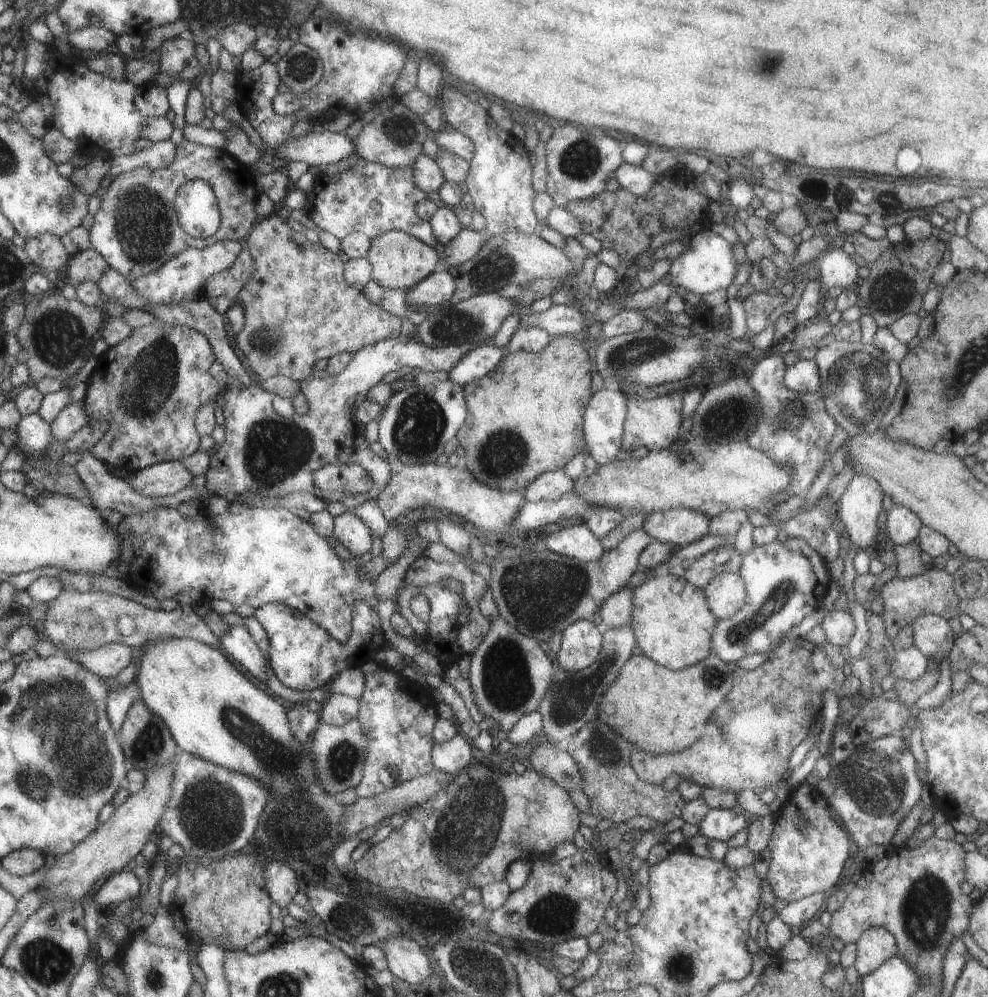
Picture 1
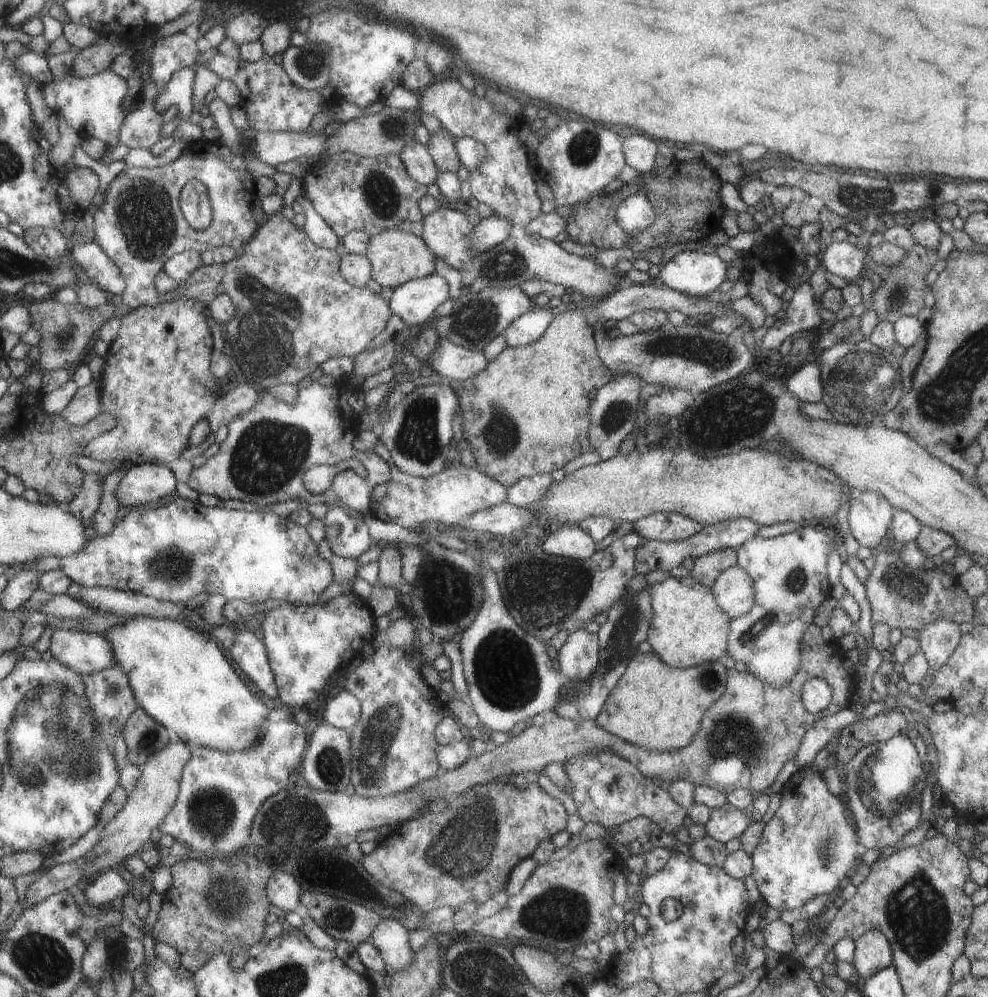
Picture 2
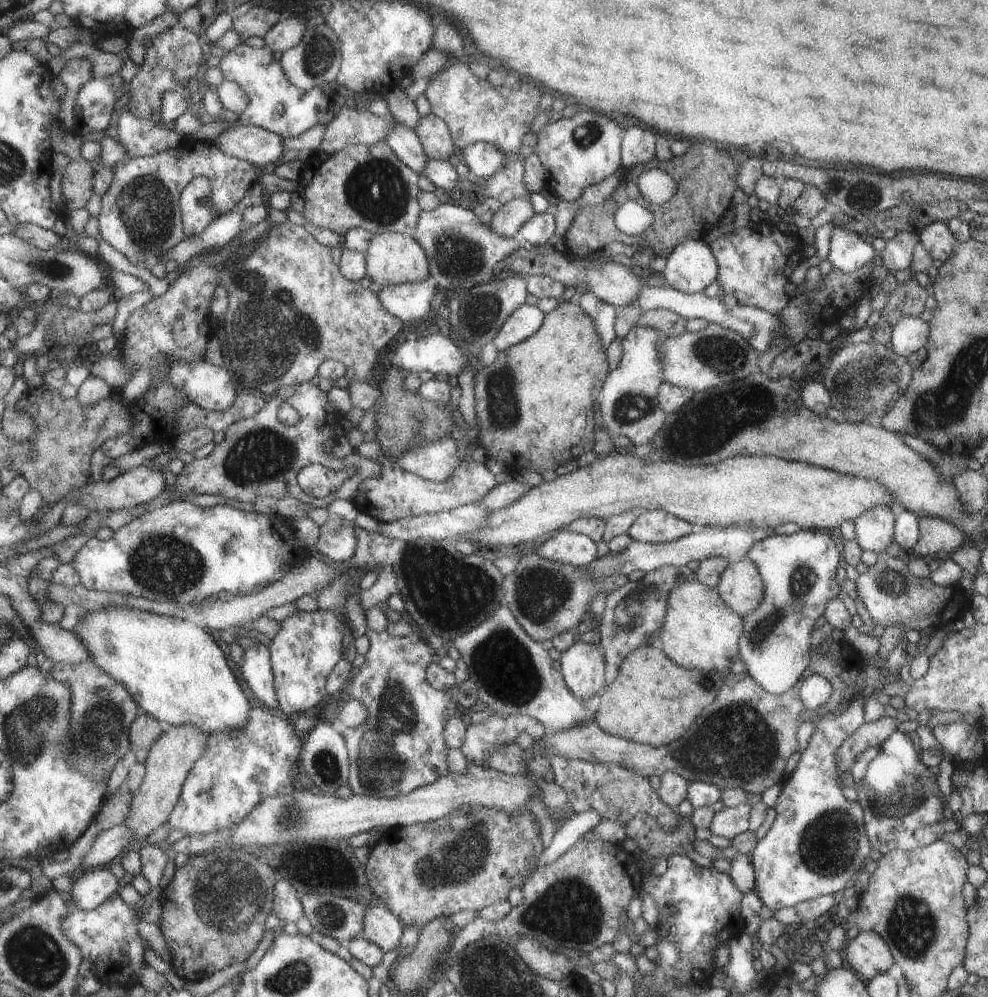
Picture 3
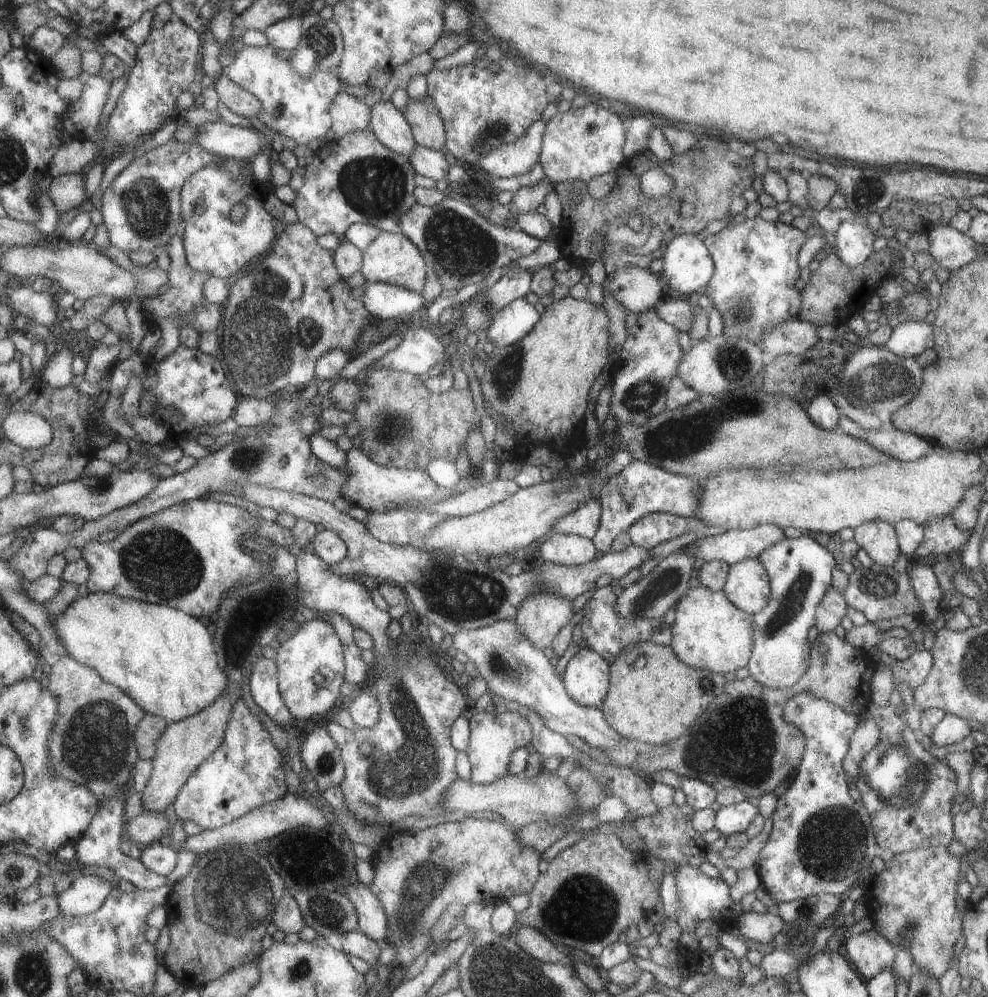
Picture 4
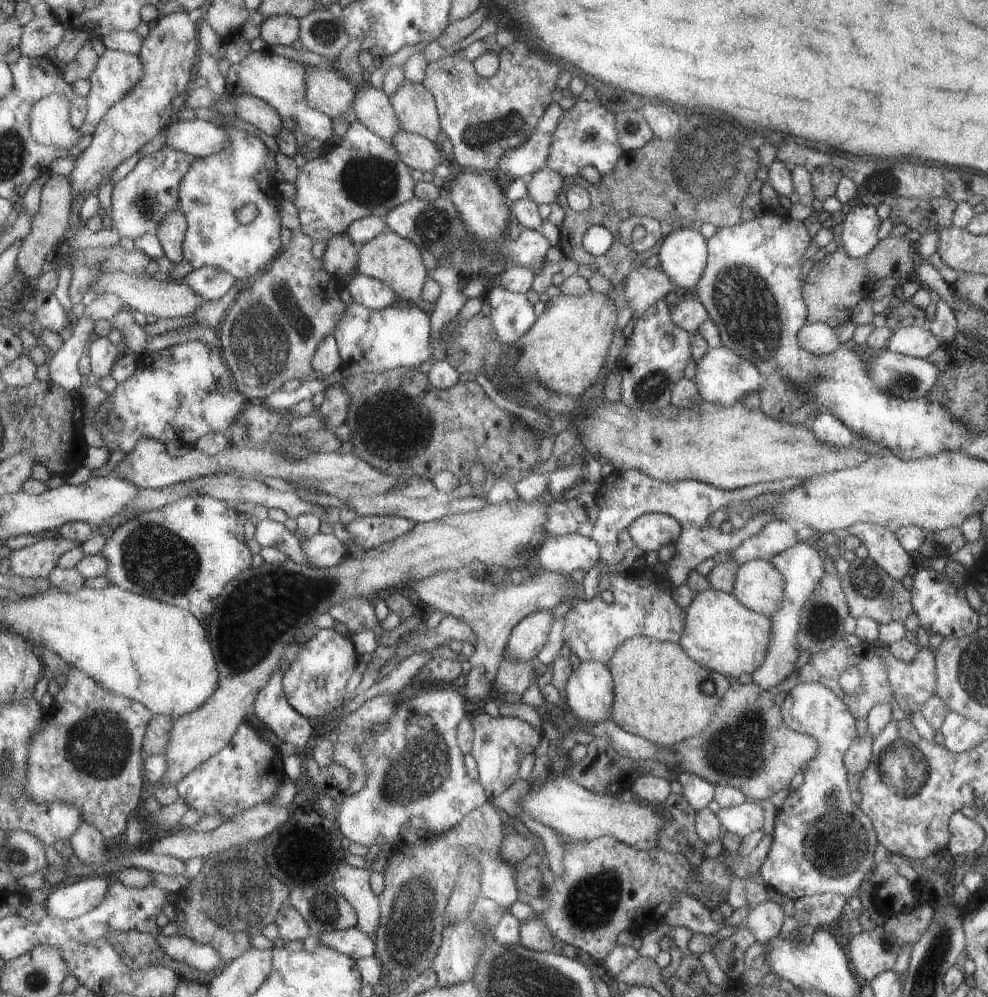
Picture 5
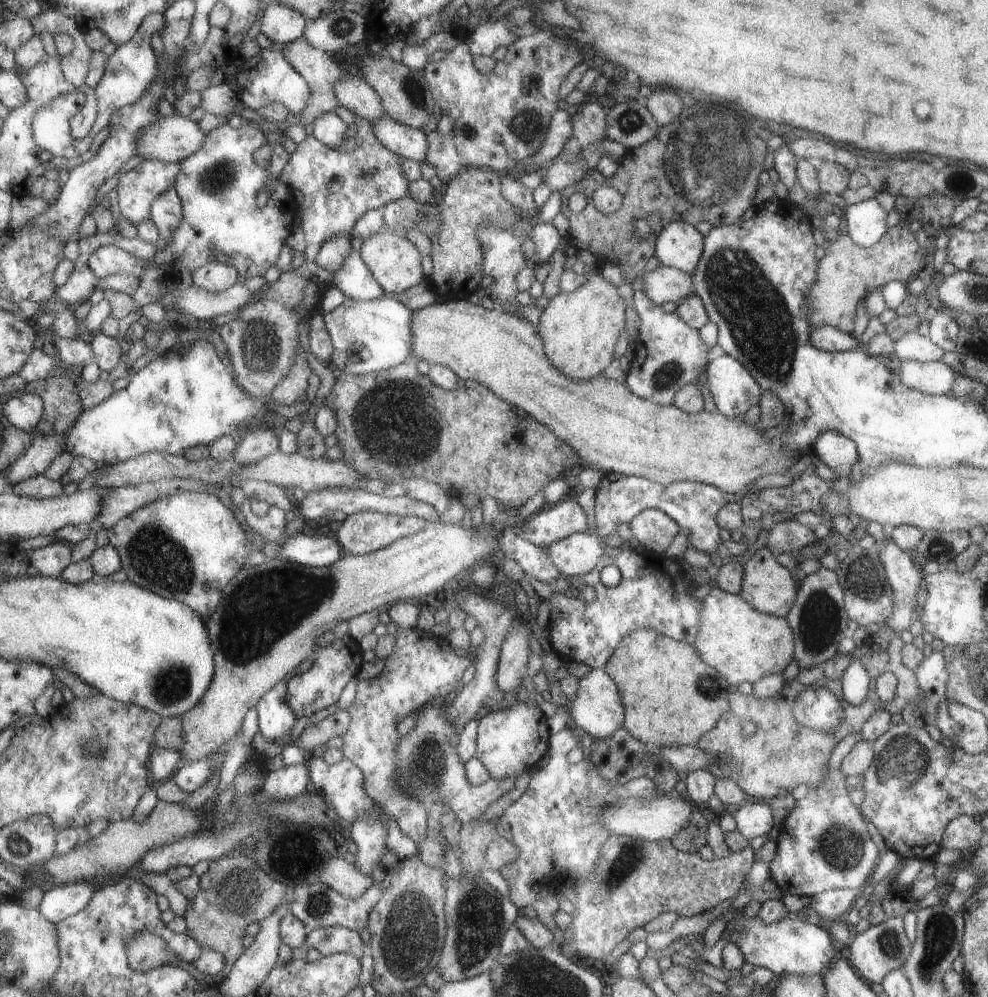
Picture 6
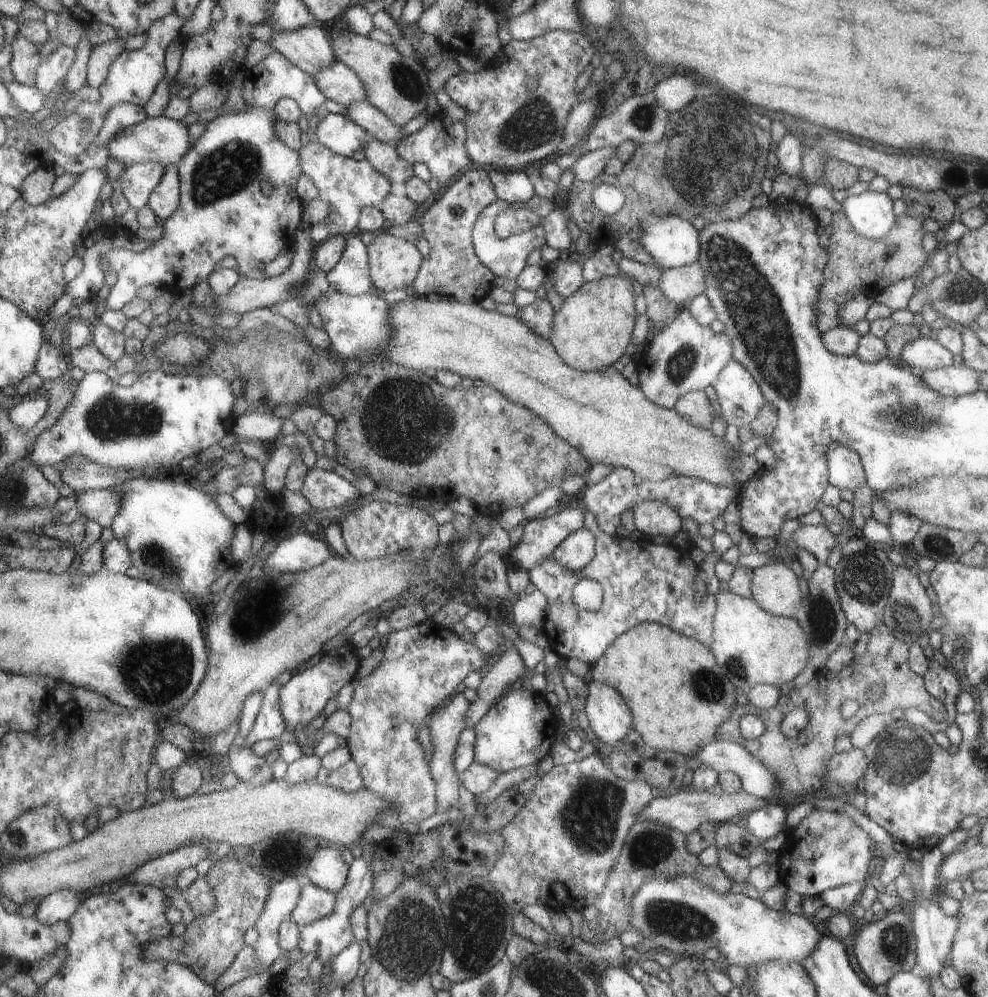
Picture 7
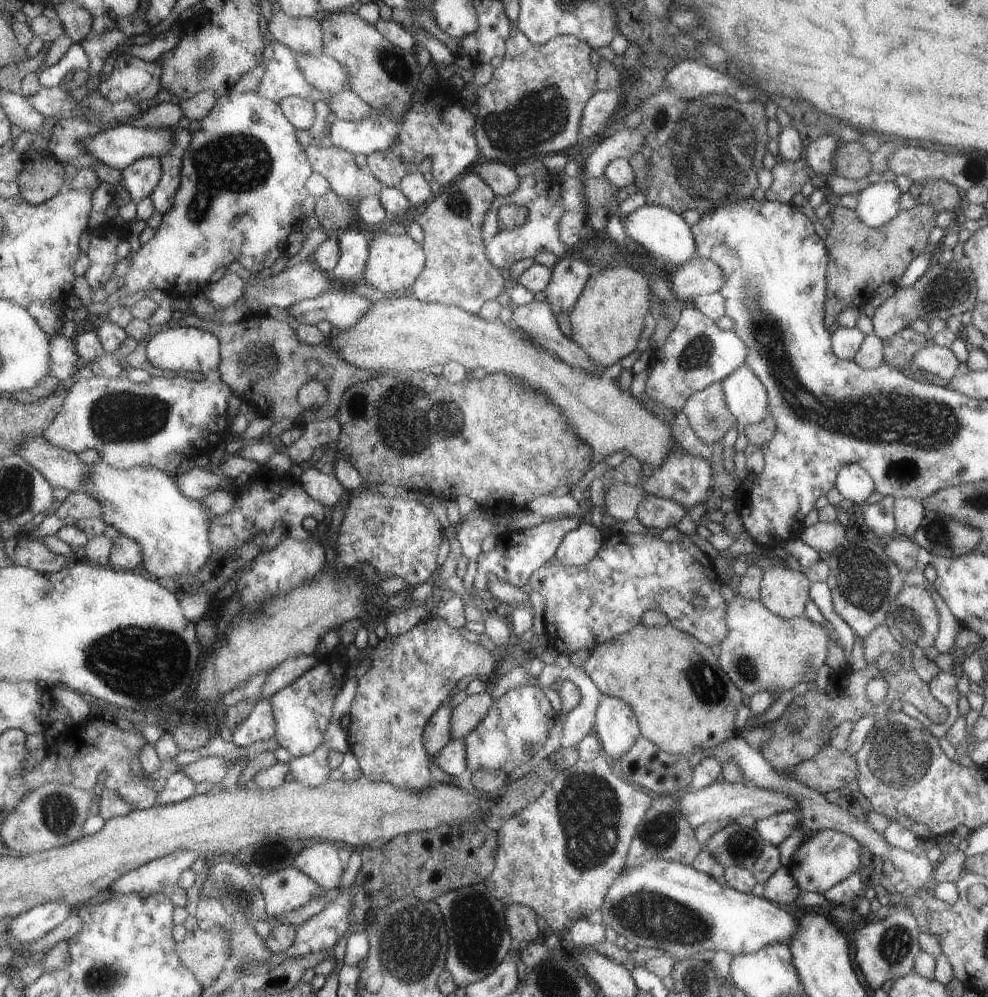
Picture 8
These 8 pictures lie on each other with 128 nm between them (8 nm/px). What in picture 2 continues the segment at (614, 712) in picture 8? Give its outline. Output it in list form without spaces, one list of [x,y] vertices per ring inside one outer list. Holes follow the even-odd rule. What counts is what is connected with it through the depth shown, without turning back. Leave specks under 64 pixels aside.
[[[583,628],[570,631],[567,641],[555,655],[556,668],[571,681],[585,681],[599,663],[599,638]]]

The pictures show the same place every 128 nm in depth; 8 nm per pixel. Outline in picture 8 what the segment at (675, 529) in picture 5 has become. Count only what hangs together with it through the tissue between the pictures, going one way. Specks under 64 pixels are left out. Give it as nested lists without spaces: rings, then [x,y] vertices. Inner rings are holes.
[[[649,496],[637,507],[636,519],[647,529],[655,528],[664,531],[676,527],[689,510],[669,499]]]

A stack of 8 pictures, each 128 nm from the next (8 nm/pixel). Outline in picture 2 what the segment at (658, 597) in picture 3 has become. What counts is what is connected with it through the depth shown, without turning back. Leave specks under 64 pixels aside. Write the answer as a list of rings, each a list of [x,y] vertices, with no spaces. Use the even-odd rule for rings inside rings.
[[[646,585],[639,593],[626,590],[622,597],[607,610],[608,620],[600,626],[597,633],[599,638],[599,663],[595,673],[585,681],[571,681],[564,678],[561,686],[561,698],[554,714],[570,720],[581,721],[595,720],[600,714],[610,691],[620,680],[620,674],[626,670],[630,658],[636,654],[640,642],[647,640],[653,617],[651,598],[649,597],[650,585]]]

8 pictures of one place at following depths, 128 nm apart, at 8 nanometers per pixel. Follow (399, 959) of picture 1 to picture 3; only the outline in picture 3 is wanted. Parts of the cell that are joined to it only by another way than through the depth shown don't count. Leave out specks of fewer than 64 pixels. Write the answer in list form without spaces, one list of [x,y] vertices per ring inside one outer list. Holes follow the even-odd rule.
[[[386,905],[368,906],[362,936],[379,944],[386,952],[396,950],[407,926]]]

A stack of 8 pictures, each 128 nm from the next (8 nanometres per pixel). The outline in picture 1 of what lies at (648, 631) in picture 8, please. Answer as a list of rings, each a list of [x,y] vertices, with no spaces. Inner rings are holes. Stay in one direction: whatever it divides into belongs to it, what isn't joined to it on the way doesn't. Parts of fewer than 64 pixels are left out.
[[[710,654],[706,660],[684,668],[684,670],[668,670],[650,662],[646,656],[632,656],[620,669],[616,680],[606,689],[599,704],[599,715],[602,722],[621,734],[627,741],[635,744],[638,749],[655,755],[677,753],[694,744],[706,730],[708,716],[712,710],[726,698],[728,690],[732,688],[732,671],[726,662]]]

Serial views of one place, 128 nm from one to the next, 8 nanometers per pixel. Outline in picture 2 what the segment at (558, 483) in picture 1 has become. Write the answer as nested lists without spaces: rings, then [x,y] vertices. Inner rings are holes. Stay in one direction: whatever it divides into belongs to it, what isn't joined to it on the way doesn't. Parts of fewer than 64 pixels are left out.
[[[540,473],[533,477],[524,477],[507,488],[505,502],[517,507],[528,508],[536,504],[553,485],[549,473]]]

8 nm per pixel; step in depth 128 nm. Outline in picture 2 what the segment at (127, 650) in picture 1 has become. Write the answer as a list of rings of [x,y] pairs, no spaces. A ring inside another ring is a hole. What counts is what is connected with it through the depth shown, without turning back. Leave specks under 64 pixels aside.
[[[59,628],[53,633],[50,650],[54,658],[82,675],[109,669],[117,663],[113,642],[103,633]]]

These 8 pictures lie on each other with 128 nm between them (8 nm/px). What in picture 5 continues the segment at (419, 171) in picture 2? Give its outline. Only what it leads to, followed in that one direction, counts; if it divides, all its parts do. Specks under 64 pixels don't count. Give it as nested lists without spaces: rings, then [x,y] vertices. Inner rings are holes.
[[[364,83],[358,85],[354,109],[355,118],[389,141],[393,142],[402,129],[391,96],[383,88],[376,88],[374,85],[366,87]]]

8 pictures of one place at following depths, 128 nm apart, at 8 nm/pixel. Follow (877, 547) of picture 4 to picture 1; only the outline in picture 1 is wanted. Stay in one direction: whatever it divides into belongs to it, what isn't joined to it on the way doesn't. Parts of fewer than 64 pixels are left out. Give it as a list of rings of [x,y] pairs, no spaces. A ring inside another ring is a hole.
[[[854,475],[848,483],[842,497],[836,505],[836,514],[842,522],[842,532],[846,544],[856,546],[864,551],[868,546],[877,548],[878,518],[884,509],[884,494],[876,480],[864,475]]]

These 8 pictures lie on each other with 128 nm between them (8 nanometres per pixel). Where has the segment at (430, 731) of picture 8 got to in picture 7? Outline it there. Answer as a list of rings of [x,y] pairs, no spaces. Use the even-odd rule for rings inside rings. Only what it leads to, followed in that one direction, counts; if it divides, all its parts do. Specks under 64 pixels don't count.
[[[460,694],[458,698],[452,700],[451,704],[442,706],[441,710],[438,709],[430,719],[431,741],[435,748],[431,770],[438,784],[437,807],[440,814],[446,813],[456,802],[460,802],[460,788],[463,786],[463,781],[462,774],[456,768],[456,750],[458,750],[462,734],[468,728],[468,720],[466,718],[470,714],[470,708],[472,708],[472,702],[468,701],[464,694]]]

